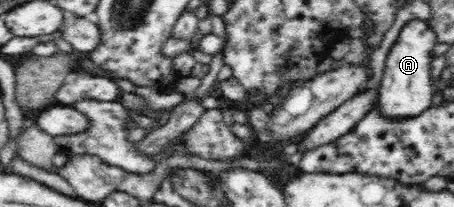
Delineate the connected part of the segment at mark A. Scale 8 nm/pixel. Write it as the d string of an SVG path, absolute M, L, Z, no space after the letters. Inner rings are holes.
M414 19L402 27L396 41L390 47L378 91L377 109L382 117L406 119L418 117L430 107L432 100L432 80L430 80L430 51L436 45L436 34L426 20Z

